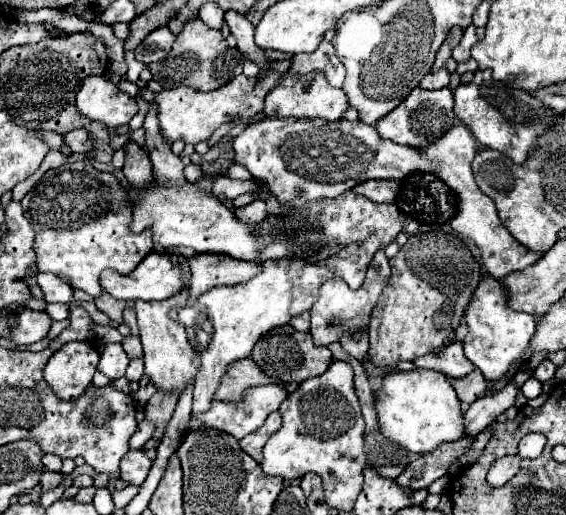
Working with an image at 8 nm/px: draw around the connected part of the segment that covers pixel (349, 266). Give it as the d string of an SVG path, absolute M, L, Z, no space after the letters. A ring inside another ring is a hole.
M351 190L331 200L315 200L301 208L279 208L277 214L267 214L255 228L255 236L261 240L259 244L265 248L265 242L271 238L285 238L295 242L291 254L261 262L261 272L253 280L247 280L247 284L215 286L201 294L191 306L177 310L175 318L185 324L189 342L201 354L201 370L195 378L193 412L209 410L225 368L233 360L247 358L253 344L269 332L269 328L281 326L313 306L325 278L343 278L349 288L361 288L375 252L389 246L405 224L407 214L399 212L397 204L375 204L365 196L353 194ZM333 246L341 246L341 250L323 260L309 262L311 254ZM197 330L209 330L209 346L199 346Z

